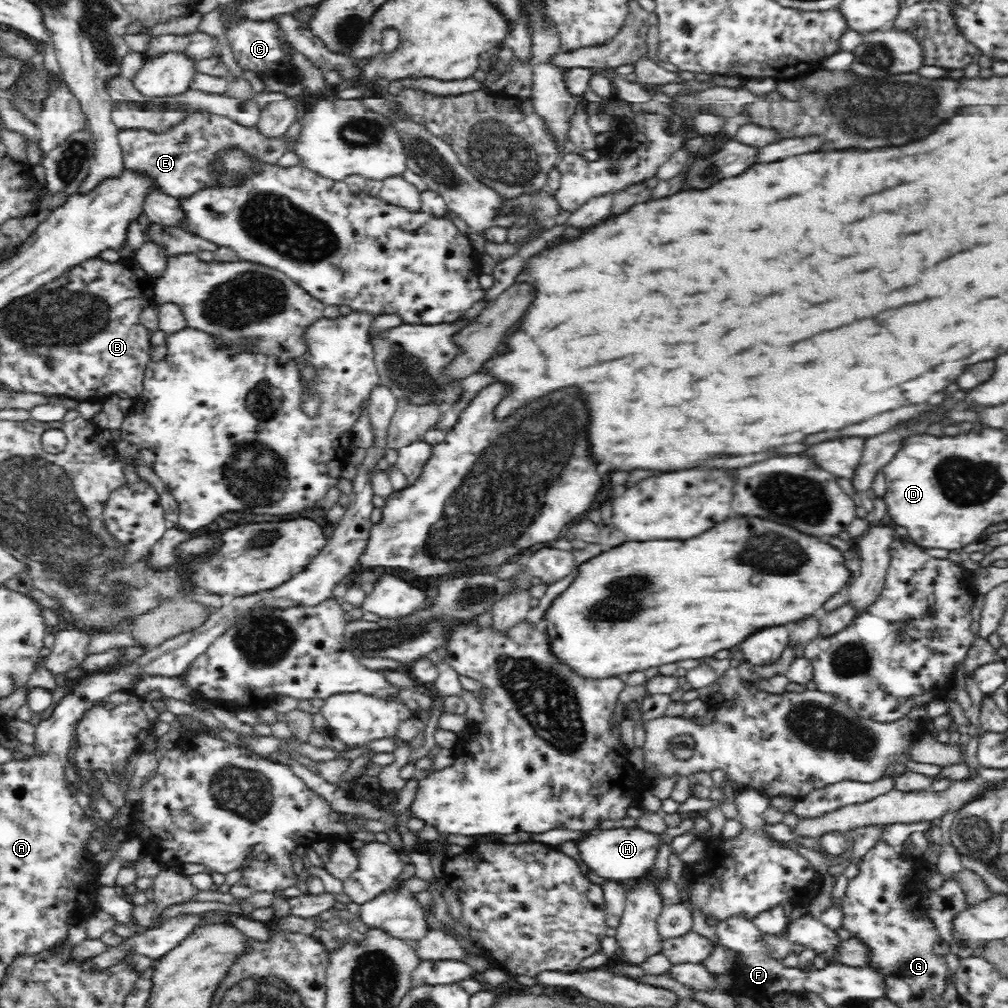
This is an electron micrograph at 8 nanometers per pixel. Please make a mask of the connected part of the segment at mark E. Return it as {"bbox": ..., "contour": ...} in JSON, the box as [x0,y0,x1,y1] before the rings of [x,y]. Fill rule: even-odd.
{"bbox":[117,109,297,199],"contour":[[[204,109],[187,112],[177,123],[167,126],[163,131],[152,131],[146,127],[118,129],[117,137],[123,156],[125,170],[131,170],[133,174],[145,176],[153,186],[164,191],[166,194],[179,199],[183,196],[190,196],[195,190],[202,187],[215,187],[214,177],[210,175],[209,164],[218,154],[219,150],[226,150],[228,146],[236,145],[246,150],[249,154],[259,158],[260,163],[274,165],[283,154],[294,152],[297,140],[286,138],[286,133],[276,136],[264,135],[258,124],[244,126],[228,116],[210,113]]]}

